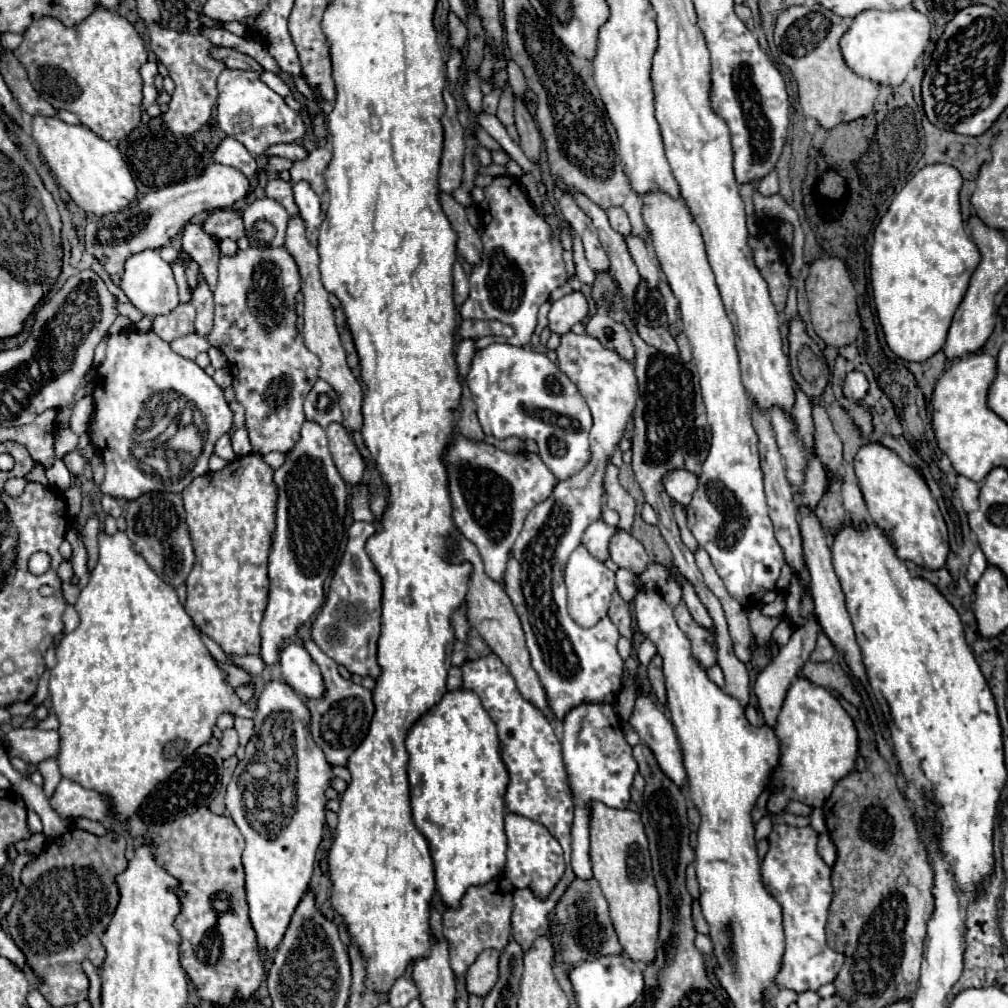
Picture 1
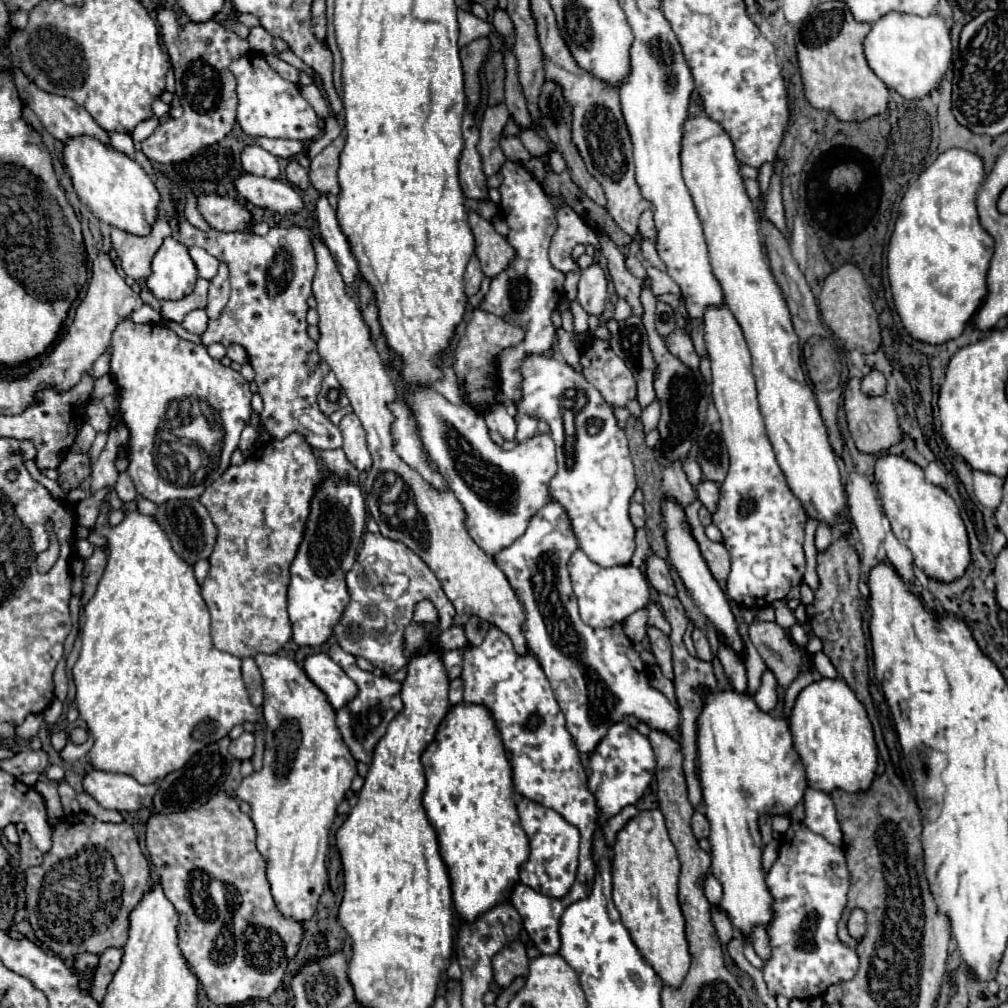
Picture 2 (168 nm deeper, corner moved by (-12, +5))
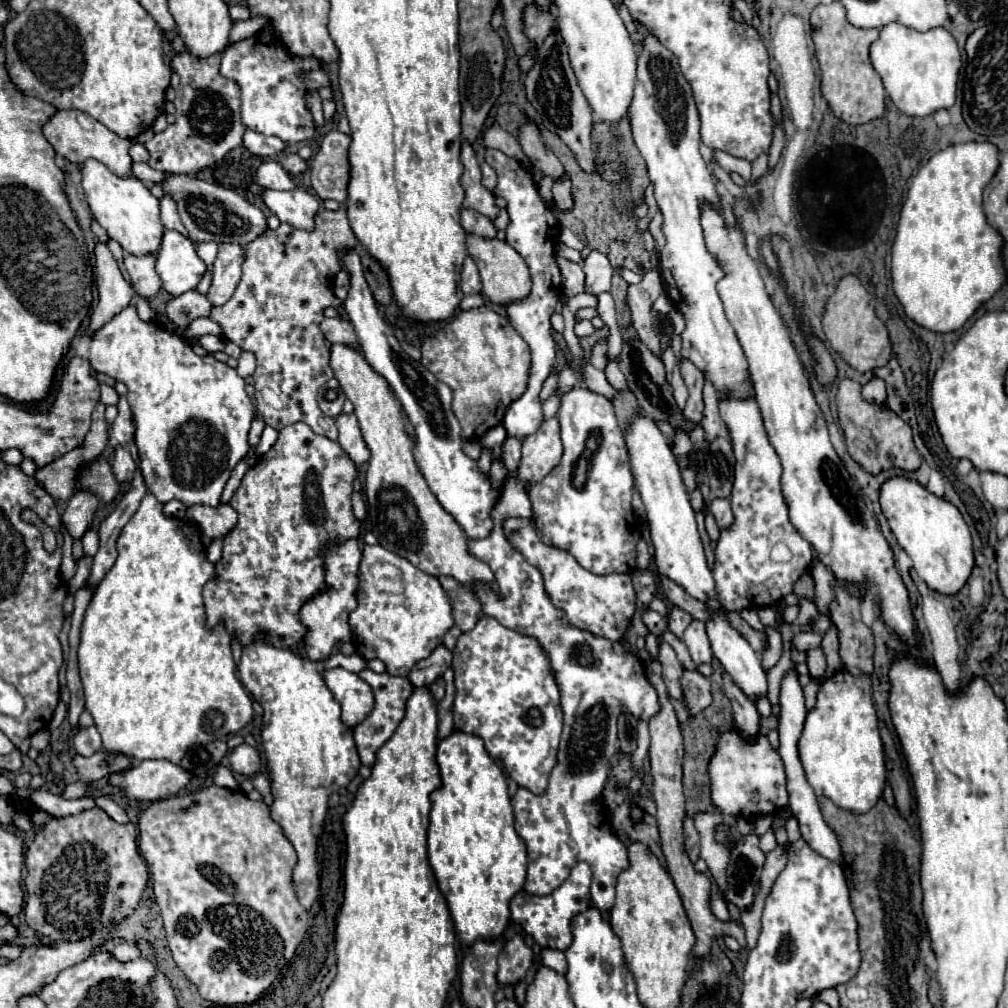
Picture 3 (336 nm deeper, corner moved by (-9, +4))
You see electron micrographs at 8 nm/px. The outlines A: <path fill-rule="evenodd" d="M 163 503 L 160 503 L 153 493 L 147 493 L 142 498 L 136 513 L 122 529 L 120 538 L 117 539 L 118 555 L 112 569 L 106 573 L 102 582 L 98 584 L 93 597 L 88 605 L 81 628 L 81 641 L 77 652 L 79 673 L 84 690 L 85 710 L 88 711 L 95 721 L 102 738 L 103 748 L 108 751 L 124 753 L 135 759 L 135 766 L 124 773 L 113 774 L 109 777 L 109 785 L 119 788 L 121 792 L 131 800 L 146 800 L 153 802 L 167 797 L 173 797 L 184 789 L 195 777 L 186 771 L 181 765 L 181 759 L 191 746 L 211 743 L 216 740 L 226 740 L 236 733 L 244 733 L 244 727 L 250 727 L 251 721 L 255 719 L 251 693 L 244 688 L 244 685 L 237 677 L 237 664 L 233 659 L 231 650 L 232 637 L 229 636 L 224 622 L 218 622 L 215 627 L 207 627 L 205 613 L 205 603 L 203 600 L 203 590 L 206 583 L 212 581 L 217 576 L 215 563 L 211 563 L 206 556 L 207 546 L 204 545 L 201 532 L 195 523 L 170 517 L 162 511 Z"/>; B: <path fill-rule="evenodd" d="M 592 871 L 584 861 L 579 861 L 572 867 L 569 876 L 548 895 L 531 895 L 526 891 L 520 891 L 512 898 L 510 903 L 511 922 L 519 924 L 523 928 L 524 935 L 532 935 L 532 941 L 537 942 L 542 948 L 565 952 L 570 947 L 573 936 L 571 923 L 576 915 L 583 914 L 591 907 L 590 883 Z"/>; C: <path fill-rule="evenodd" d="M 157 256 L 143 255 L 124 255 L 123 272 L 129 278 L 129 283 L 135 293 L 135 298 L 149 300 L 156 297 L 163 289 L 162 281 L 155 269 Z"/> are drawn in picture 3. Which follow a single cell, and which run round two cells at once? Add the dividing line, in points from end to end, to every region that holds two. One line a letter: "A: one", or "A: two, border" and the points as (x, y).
A: two, border (135, 762), (142, 759), (166, 758), (179, 764)
B: one
C: one

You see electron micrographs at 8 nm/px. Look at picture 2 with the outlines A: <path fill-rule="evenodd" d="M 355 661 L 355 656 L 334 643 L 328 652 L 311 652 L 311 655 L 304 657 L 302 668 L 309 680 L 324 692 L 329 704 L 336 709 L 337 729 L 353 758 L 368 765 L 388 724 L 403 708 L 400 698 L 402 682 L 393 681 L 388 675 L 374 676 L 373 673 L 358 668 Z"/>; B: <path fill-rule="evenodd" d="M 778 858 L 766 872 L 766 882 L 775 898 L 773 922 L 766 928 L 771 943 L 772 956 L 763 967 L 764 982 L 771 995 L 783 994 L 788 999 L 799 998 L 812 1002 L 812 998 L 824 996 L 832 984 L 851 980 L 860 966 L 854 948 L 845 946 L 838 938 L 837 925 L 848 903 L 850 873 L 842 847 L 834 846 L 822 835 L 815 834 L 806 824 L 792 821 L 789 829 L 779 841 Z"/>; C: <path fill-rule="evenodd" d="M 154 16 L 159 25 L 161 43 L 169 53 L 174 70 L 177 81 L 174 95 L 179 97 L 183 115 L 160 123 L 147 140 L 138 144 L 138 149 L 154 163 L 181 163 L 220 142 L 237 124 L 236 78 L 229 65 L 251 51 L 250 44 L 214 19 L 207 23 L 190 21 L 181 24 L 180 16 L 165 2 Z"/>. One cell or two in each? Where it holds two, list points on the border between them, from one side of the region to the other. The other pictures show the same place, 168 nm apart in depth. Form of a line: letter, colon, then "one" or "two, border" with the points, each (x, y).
A: two, border (327, 652), (356, 686), (356, 694), (342, 707), (336, 709)
B: one
C: one

